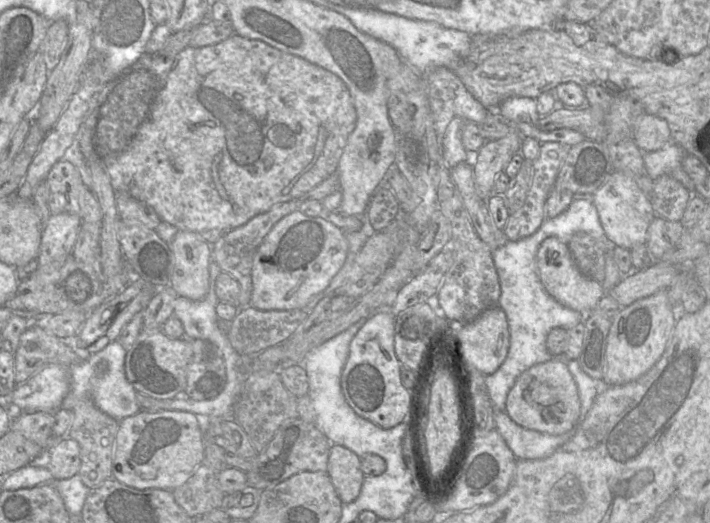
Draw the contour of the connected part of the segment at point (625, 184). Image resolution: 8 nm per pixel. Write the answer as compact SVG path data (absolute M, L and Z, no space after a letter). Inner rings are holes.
M613 170L593 194L593 203L607 238L615 246L631 250L635 245L646 244L648 228L655 218L655 213L651 199L630 176Z

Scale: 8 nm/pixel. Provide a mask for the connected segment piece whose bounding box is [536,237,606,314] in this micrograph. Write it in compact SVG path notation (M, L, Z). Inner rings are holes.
M547 237L542 241L536 253L536 266L545 290L560 304L581 314L591 313L606 293L601 283L578 269L568 244L557 237Z

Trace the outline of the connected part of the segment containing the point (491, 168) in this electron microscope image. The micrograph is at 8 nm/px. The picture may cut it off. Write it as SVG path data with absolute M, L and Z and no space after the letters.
M510 124L510 130L504 137L485 141L478 150L477 162L473 167L474 182L478 194L486 201L498 194L493 191L495 178L504 171L512 156L520 151L522 138L517 128Z

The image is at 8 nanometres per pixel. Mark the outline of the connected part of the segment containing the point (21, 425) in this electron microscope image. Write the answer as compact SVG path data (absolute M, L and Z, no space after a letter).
M12 413L10 430L17 431L44 450L53 444L54 413Z

